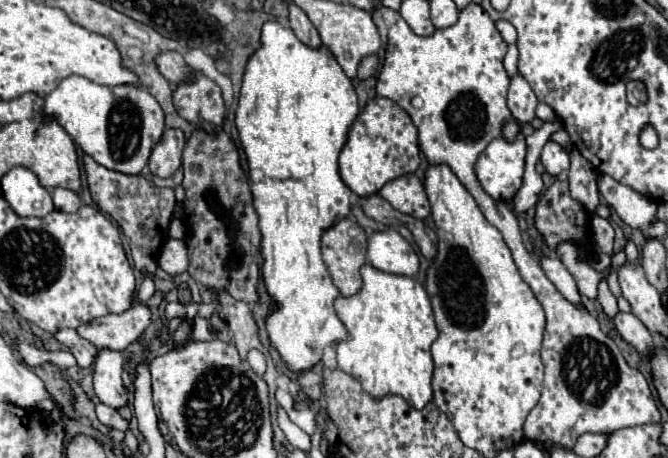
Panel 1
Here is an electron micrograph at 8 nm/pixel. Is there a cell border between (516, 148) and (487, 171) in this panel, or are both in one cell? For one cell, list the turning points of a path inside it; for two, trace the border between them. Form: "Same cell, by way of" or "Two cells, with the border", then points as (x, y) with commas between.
Same cell, by way of (500, 159), (493, 167)

